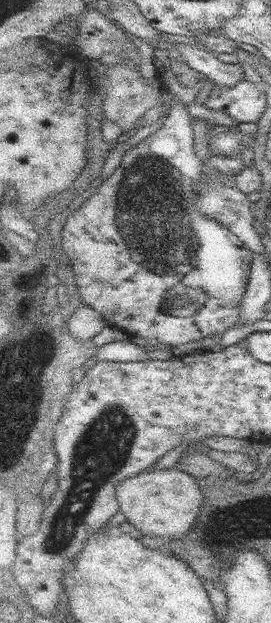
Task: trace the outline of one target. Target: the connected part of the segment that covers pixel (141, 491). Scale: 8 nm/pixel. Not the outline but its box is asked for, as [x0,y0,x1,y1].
[118,466,205,542]

